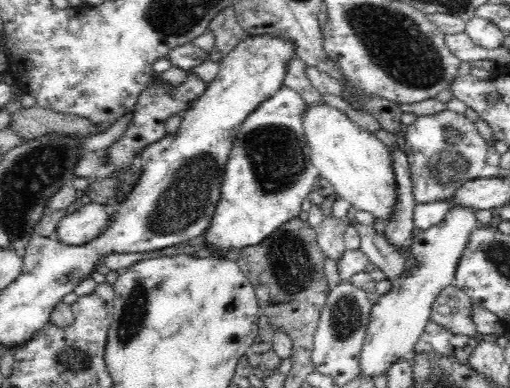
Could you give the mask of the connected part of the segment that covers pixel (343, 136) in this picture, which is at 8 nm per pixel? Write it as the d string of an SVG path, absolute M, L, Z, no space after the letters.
M326 103L319 104L319 106L307 106L302 125L310 148L310 159L319 172L318 176L328 180L334 186L334 192L352 204L352 212L364 210L377 220L389 222L393 208L395 208L395 190L397 188L390 148L378 140L375 134L351 121L347 117L347 113Z

